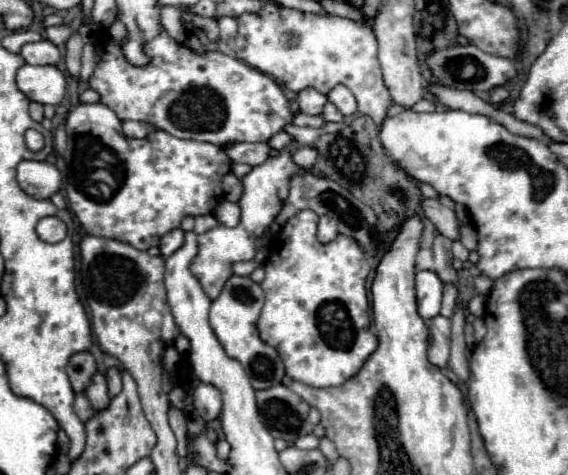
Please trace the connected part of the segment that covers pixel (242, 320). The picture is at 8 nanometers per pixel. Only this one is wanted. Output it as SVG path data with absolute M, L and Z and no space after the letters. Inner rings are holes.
M233 274L225 282L221 294L213 300L211 310L209 310L209 322L211 322L215 336L223 344L225 352L243 364L245 372L251 378L253 388L257 388L257 390L277 386L277 384L281 384L281 380L285 376L285 364L283 364L281 356L277 354L277 350L273 346L265 344L257 332L257 318L259 318L263 300L265 300L265 294L257 282L253 282L249 276Z

